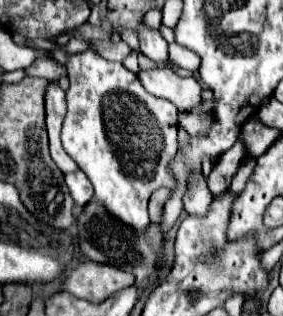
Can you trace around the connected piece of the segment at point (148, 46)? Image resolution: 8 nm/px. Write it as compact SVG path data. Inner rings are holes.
M145 24L137 26L139 42L141 42L141 54L151 58L157 64L171 64L169 60L169 46L159 34L159 30L149 30Z

